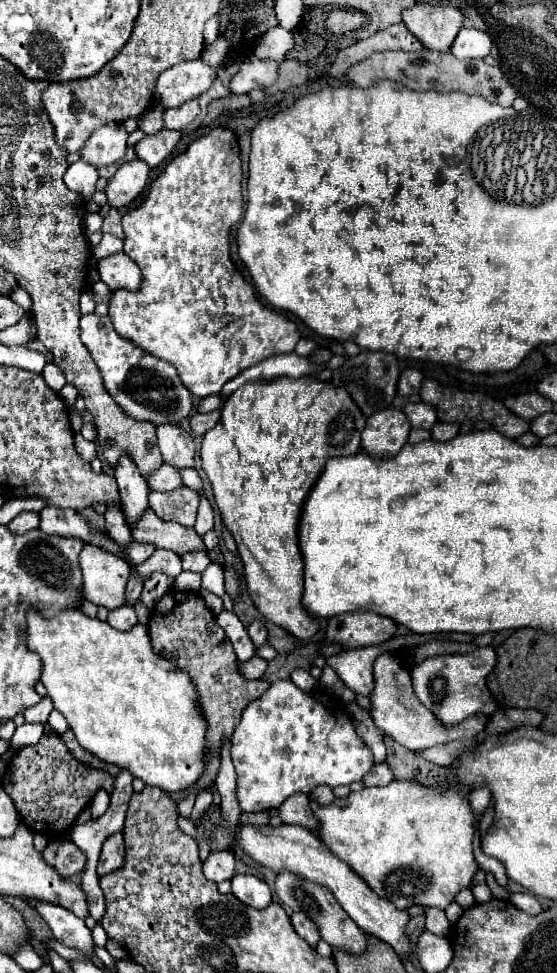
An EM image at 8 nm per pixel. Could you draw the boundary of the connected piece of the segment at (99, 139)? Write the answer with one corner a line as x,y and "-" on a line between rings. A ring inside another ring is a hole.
103,125
93,133
93,137
89,137
85,149
81,149
83,161
93,167
105,167
121,161
127,151
127,137
129,133
123,125

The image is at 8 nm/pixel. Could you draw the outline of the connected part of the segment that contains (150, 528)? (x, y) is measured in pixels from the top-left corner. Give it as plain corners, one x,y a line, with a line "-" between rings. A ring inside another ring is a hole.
151,509
145,511
145,515
135,527
131,527
131,533
137,543
153,543
155,547
169,549
177,555
183,555
193,549
207,551
195,529
161,521

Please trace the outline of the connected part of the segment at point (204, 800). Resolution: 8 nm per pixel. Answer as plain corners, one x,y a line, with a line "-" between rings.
205,791
198,795
190,819
195,821
202,815
202,813
211,805
213,801
213,793
211,791

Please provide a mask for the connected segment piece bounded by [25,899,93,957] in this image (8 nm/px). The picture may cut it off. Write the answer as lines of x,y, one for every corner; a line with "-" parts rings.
27,899
25,903
29,903
31,907
37,909
37,913
51,927
51,931
53,931
53,935
55,935
55,939
59,943
69,945
69,947
75,947
75,949
79,949
87,957
93,955
91,931
85,927
85,921
83,919
79,919
73,913
69,913
61,905
53,905
53,903
47,903
47,901

